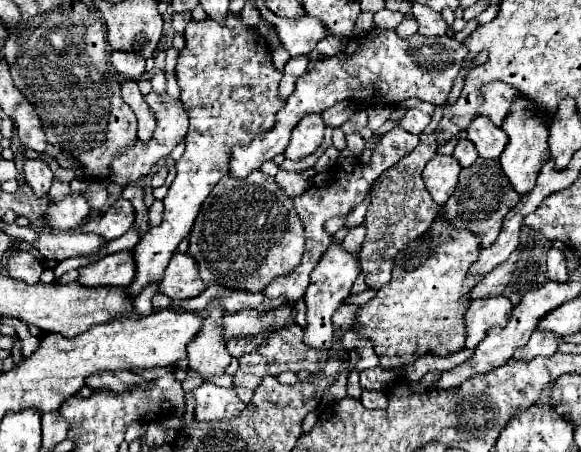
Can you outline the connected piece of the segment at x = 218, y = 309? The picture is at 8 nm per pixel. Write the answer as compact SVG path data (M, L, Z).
M210 303L204 311L210 313L208 329L204 329L204 333L188 345L188 365L190 371L198 373L202 379L208 379L212 375L226 373L232 357L226 351L226 343L220 341L220 325L216 325L216 321L220 321L220 313L224 313L222 305Z

